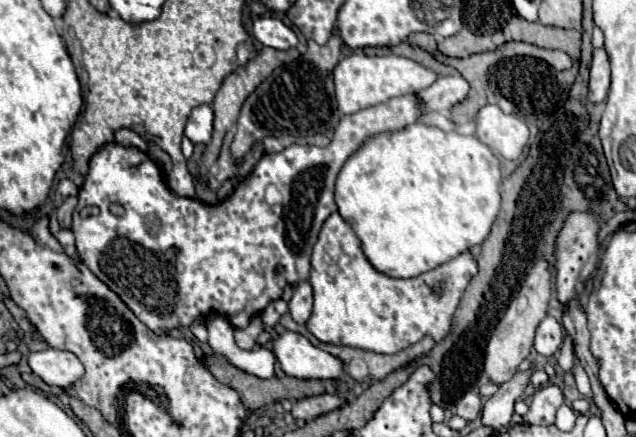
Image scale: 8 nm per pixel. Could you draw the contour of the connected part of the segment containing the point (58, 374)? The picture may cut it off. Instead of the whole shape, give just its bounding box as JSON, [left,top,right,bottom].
[29,349,85,389]

